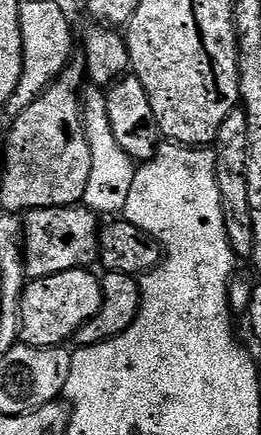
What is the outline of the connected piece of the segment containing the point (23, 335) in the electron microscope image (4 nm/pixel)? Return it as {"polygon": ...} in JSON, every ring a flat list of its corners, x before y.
{"polygon":[[80,267,73,271,61,271,61,275,49,275,48,277,37,277,26,282,21,304,19,307,19,335,22,344,42,349,53,349,70,342,75,333,101,307,103,298,103,283,98,276,91,274,92,270]]}

